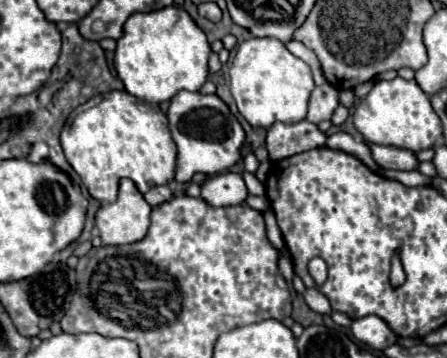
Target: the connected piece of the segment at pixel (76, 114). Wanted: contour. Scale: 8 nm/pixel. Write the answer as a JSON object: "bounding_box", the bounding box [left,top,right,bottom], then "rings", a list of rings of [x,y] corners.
{"bounding_box":[60,91,176,203],"rings":[[[128,91],[96,95],[76,107],[60,133],[60,143],[66,161],[98,201],[114,203],[124,177],[132,179],[140,193],[146,193],[152,187],[166,185],[176,175],[176,145],[172,143],[166,115],[156,103],[136,99]]]}

